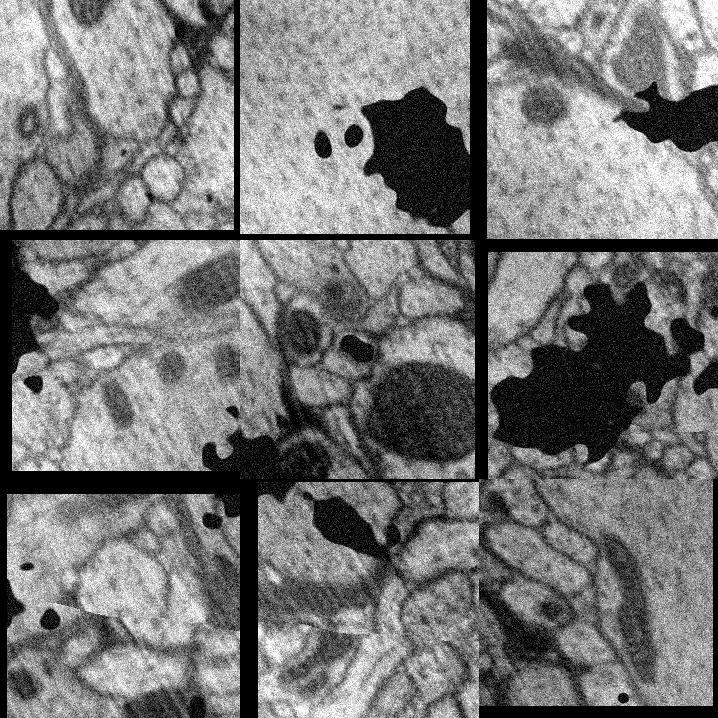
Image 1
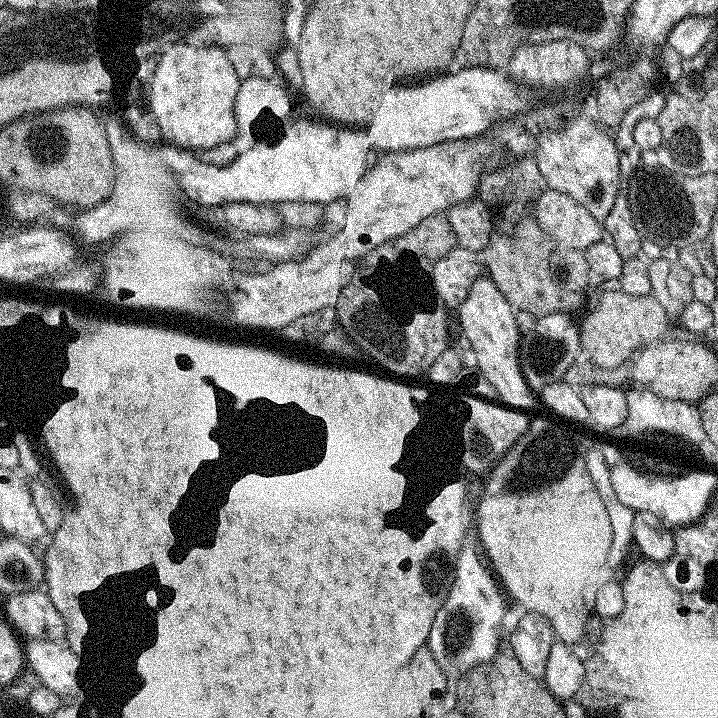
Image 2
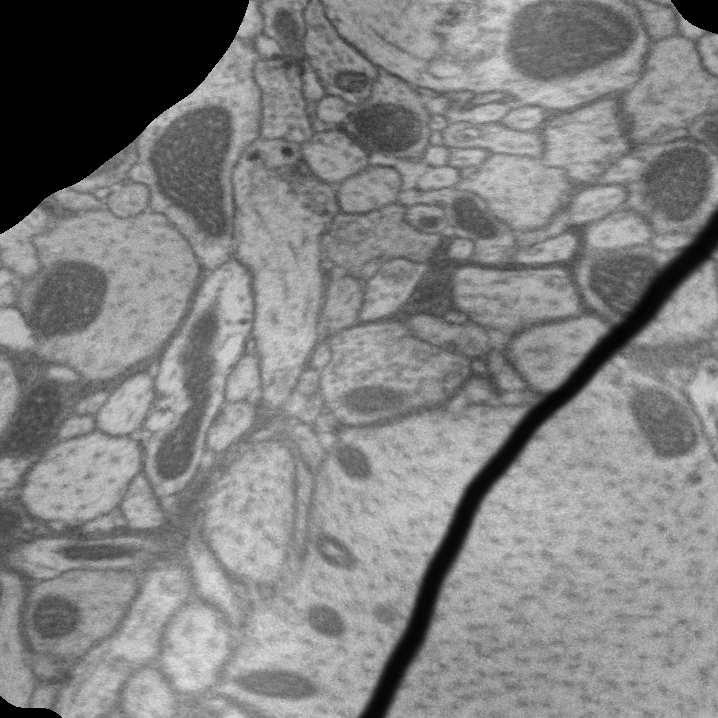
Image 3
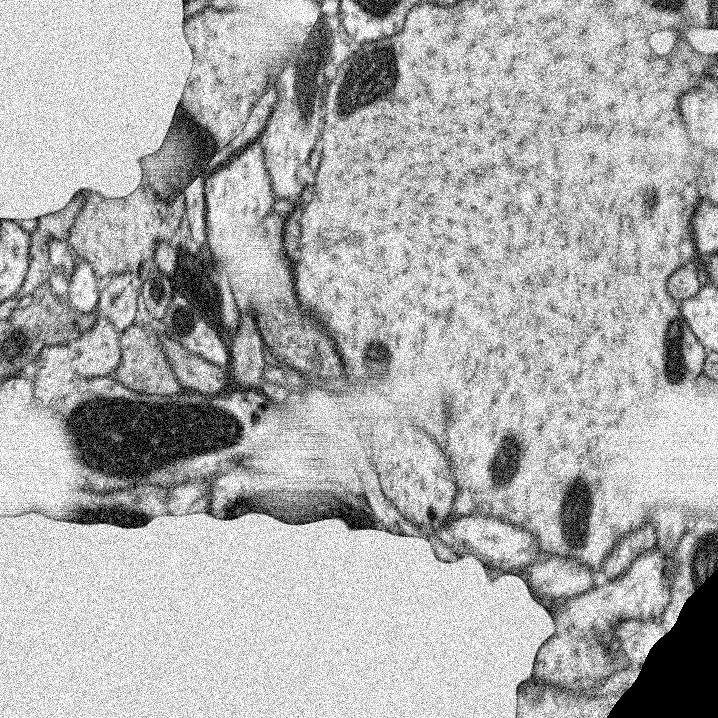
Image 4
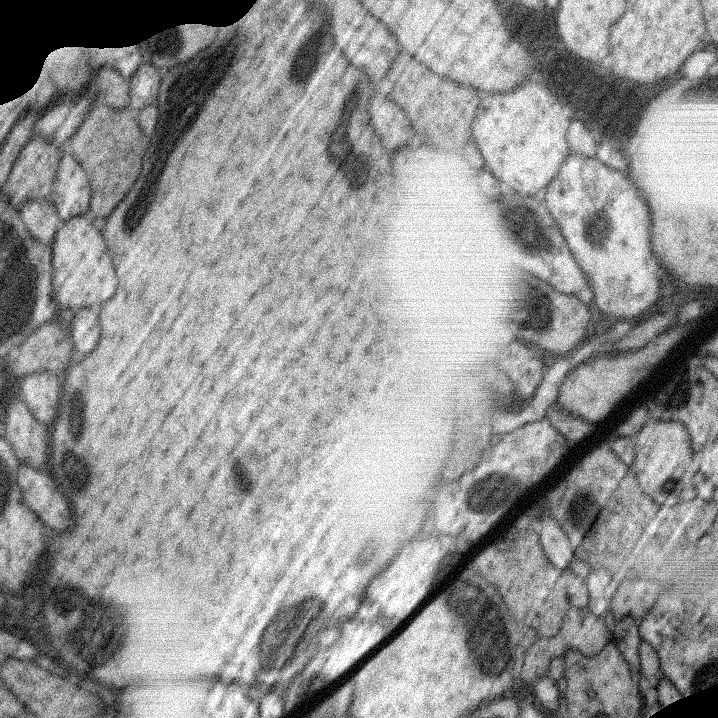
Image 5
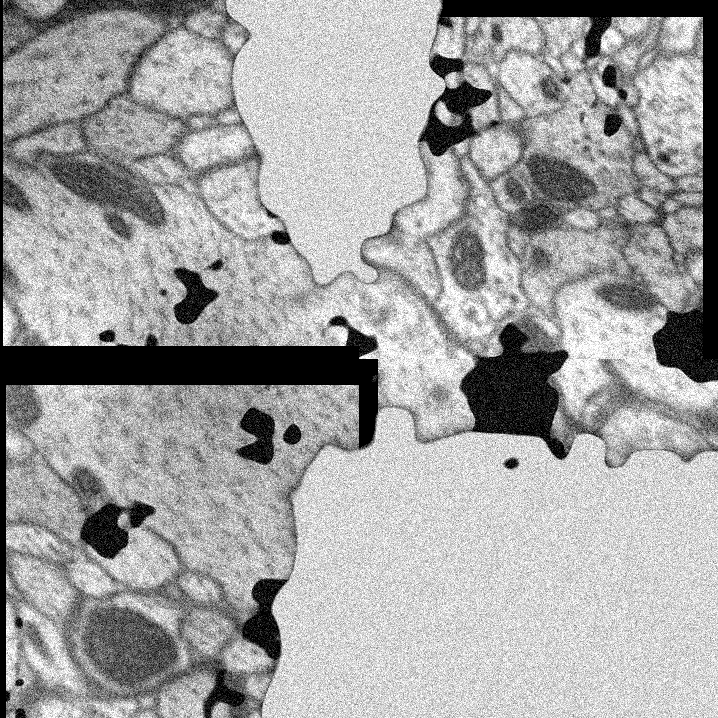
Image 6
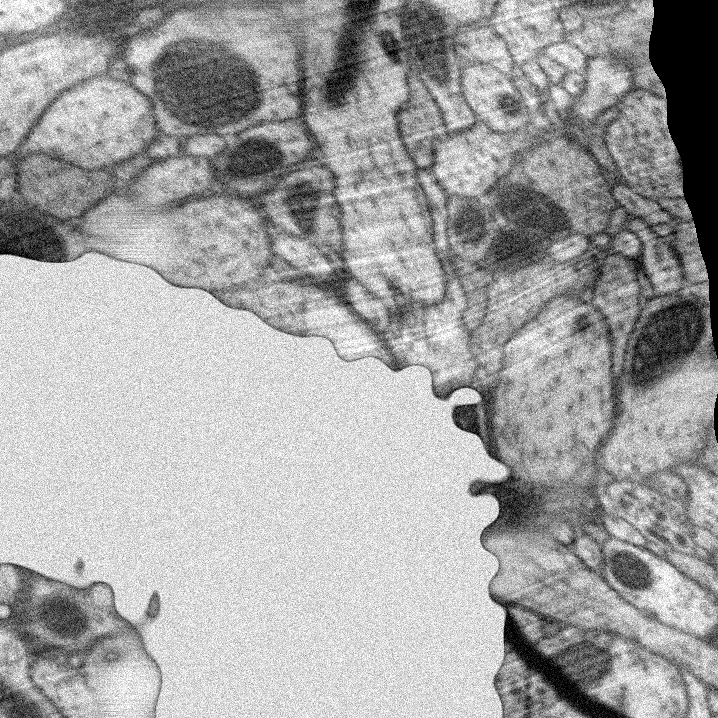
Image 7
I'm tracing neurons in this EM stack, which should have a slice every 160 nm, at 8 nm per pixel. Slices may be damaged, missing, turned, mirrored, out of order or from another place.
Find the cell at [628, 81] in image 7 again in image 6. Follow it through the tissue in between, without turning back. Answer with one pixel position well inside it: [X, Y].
[676, 36]

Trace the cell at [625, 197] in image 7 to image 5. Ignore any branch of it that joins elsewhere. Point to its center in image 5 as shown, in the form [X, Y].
[634, 599]

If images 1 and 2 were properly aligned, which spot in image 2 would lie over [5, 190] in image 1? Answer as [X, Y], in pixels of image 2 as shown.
[401, 645]

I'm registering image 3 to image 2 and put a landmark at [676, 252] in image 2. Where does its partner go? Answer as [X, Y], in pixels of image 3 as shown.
[434, 130]

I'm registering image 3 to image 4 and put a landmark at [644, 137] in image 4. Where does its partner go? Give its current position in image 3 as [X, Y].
[580, 701]

